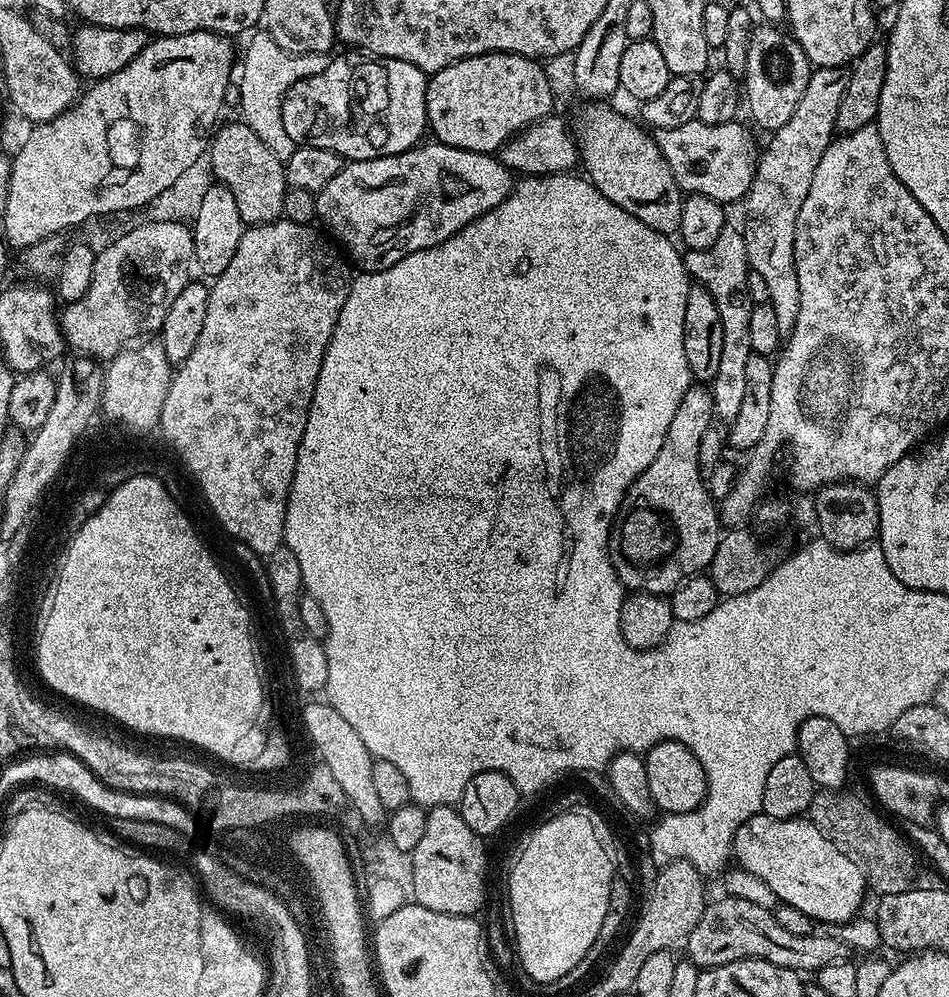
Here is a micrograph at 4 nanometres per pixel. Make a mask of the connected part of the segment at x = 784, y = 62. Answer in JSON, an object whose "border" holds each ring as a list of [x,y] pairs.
{"border":[[[780,26],[753,27],[750,54],[746,54],[742,77],[742,92],[746,97],[746,108],[752,111],[753,122],[767,130],[786,126],[806,91],[806,82],[810,82],[813,71],[814,65],[806,58],[806,50],[802,50],[791,31]]]}

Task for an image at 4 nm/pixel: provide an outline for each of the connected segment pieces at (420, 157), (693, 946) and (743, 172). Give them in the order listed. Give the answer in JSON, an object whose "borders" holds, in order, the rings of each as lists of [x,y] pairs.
{"borders":[[[[439,142],[421,143],[419,146],[406,150],[402,154],[394,154],[393,156],[383,156],[382,158],[374,158],[373,160],[353,160],[345,163],[338,174],[334,174],[334,178],[330,178],[330,182],[326,182],[326,186],[320,192],[315,193],[316,198],[316,214],[319,223],[324,223],[330,231],[336,235],[335,243],[346,253],[347,259],[353,265],[357,264],[360,272],[381,272],[390,266],[394,266],[394,262],[402,262],[402,258],[406,258],[410,254],[414,254],[423,248],[433,248],[442,242],[446,242],[454,234],[458,234],[458,230],[462,230],[470,222],[477,220],[482,214],[489,212],[502,203],[509,196],[514,187],[514,174],[503,164],[495,155],[486,152],[471,152],[470,150],[462,150],[454,146],[446,146]]],[[[727,894],[721,895],[721,900],[716,900],[707,905],[704,913],[700,915],[700,920],[694,926],[694,930],[689,934],[686,947],[687,959],[691,960],[697,968],[717,968],[726,966],[730,962],[739,960],[765,960],[774,966],[789,968],[801,974],[815,974],[822,966],[830,966],[830,962],[849,959],[850,948],[843,939],[832,936],[819,936],[819,934],[790,934],[785,927],[781,926],[776,917],[775,911],[754,905],[743,898],[732,897]]],[[[695,119],[686,122],[686,126],[674,126],[674,130],[657,128],[654,135],[658,150],[662,150],[662,158],[666,158],[681,193],[702,194],[725,206],[731,205],[731,200],[743,201],[748,195],[756,173],[758,144],[756,148],[751,134],[740,122],[707,124]]]]}

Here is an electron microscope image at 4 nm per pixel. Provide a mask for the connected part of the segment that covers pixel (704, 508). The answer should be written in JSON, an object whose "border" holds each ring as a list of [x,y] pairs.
{"border":[[[693,383],[682,394],[678,410],[670,421],[670,430],[662,442],[662,450],[654,454],[654,462],[642,470],[642,474],[628,488],[624,500],[616,512],[612,526],[612,535],[608,538],[608,559],[612,561],[620,583],[629,593],[653,592],[656,596],[668,596],[680,583],[691,576],[699,576],[710,566],[714,550],[722,535],[722,521],[717,501],[708,493],[705,477],[700,475],[698,462],[698,445],[702,434],[713,427],[712,393],[703,383]]]}

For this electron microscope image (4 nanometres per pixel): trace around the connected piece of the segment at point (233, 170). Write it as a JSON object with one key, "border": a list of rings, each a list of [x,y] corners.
{"border":[[[251,123],[224,124],[215,129],[210,140],[210,156],[212,152],[212,172],[219,183],[224,184],[230,194],[234,194],[234,202],[238,202],[238,214],[242,214],[242,222],[246,226],[265,224],[281,219],[284,214],[284,195],[288,192],[288,180],[284,176],[284,160],[276,157],[269,144],[253,130]]]}

